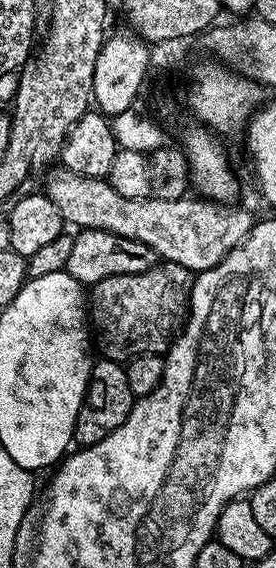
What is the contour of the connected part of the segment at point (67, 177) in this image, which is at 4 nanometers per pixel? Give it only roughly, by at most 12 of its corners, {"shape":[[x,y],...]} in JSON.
{"shape":[[61,167],[44,192],[67,226],[136,239],[195,275],[256,220],[241,204],[124,199]]}

